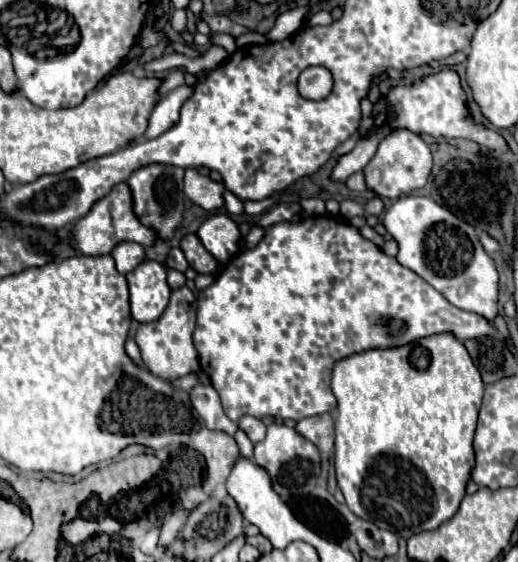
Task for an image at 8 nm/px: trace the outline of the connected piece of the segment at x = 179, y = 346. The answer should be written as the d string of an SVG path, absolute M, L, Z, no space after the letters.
M181 287L181 289L171 291L169 305L157 321L139 325L139 329L135 333L135 343L141 349L143 365L153 375L167 379L167 381L175 381L189 373L199 371L199 355L193 347L193 339L191 339L193 329L195 329L195 313L197 313L195 295L187 287Z

